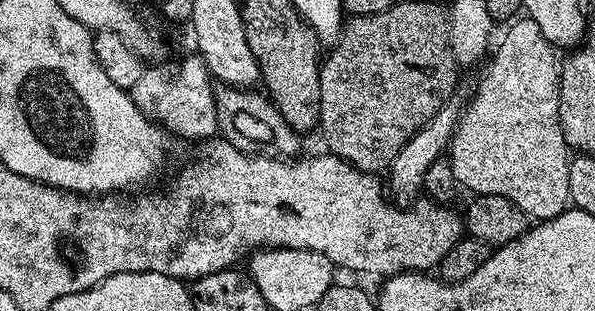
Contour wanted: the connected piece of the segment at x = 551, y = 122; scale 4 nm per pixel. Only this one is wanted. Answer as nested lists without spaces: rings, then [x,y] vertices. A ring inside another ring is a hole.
[[[517,18],[508,25],[509,28],[505,32],[505,37],[501,40],[501,45],[492,53],[491,59],[488,61],[489,69],[485,72],[485,77],[481,80],[481,85],[477,88],[477,93],[473,96],[473,101],[469,104],[469,109],[464,109],[457,123],[457,130],[453,133],[453,143],[450,144],[447,153],[447,161],[453,167],[454,176],[458,185],[462,189],[470,188],[470,193],[479,196],[498,196],[499,198],[507,198],[511,202],[515,202],[515,206],[519,206],[519,210],[524,212],[526,217],[532,218],[534,221],[540,222],[555,218],[561,212],[566,211],[570,207],[569,198],[569,161],[571,159],[571,149],[569,143],[563,138],[563,130],[559,122],[559,82],[561,81],[561,70],[559,67],[559,56],[552,44],[547,38],[543,38],[543,30],[539,30],[539,26],[535,26],[535,22],[528,18]]]

